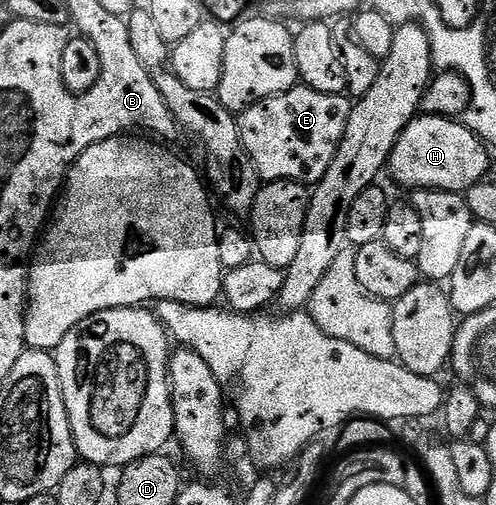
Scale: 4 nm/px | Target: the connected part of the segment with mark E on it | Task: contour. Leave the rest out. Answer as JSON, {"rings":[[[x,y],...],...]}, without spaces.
{"rings":[[[297,84],[289,92],[267,98],[247,107],[238,115],[239,131],[243,147],[251,163],[257,168],[260,179],[269,182],[302,182],[314,184],[319,182],[325,172],[329,172],[329,164],[333,164],[333,156],[337,156],[337,148],[345,136],[345,128],[349,124],[349,116],[353,102],[346,93],[330,94],[317,92],[313,88]]]}

